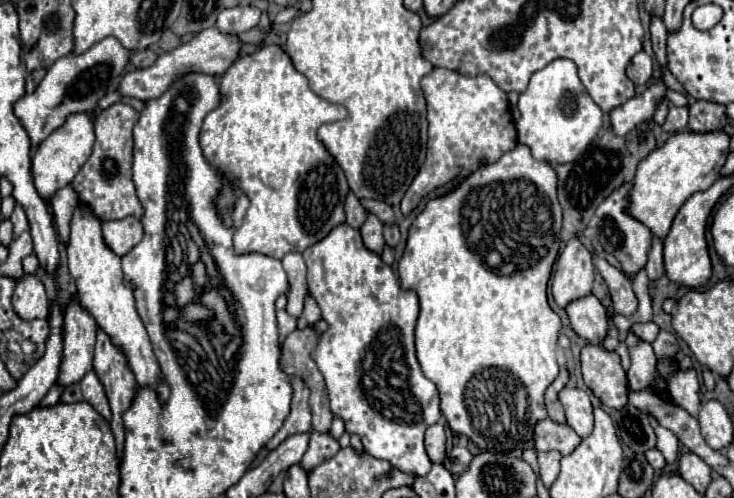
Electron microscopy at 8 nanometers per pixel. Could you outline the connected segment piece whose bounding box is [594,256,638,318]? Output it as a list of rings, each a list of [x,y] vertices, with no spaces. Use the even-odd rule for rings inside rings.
[[[594,256],[594,266],[608,284],[608,290],[610,290],[612,302],[614,302],[614,310],[618,314],[630,318],[638,308],[638,300],[632,290],[632,282],[622,274],[622,270],[610,266],[606,262],[606,258],[602,258],[602,256]]]

